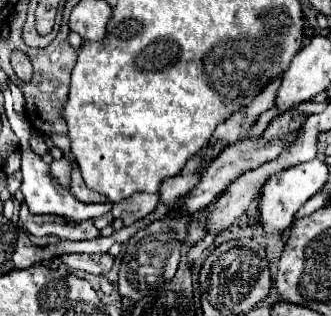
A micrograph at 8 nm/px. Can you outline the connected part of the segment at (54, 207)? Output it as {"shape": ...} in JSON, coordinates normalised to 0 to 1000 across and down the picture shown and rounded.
{"shape":[[[66,478],[66,592],[60,592],[60,604],[73,611],[73,636],[97,674],[109,674],[109,680],[175,680],[175,687],[193,687],[218,706],[290,693],[290,687],[302,687],[338,661],[332,642],[308,642],[308,649],[248,642],[205,598],[181,598],[181,585],[169,585],[151,560],[151,528],[115,491],[103,491],[91,478]]]}

